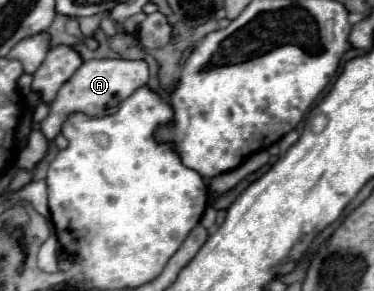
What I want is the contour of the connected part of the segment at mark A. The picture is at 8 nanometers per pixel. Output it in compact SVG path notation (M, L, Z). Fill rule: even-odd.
M91 59L85 61L75 75L59 89L57 97L49 105L49 115L41 121L43 135L51 141L61 132L63 121L73 113L85 113L91 117L107 115L107 111L115 111L123 99L127 99L133 91L147 85L149 81L149 65L145 61L133 59Z

